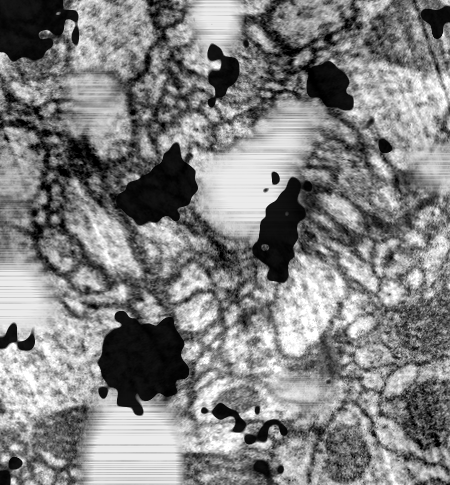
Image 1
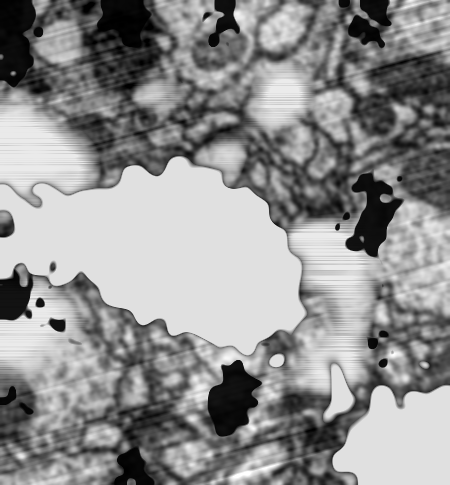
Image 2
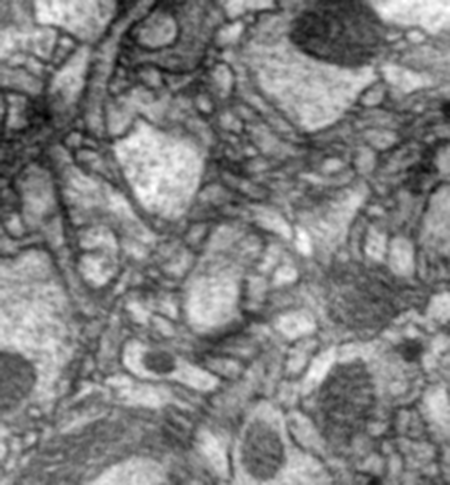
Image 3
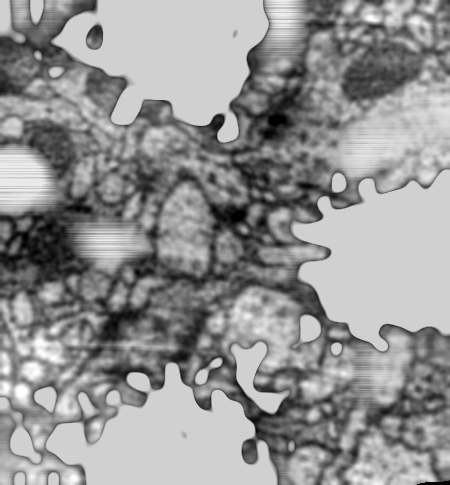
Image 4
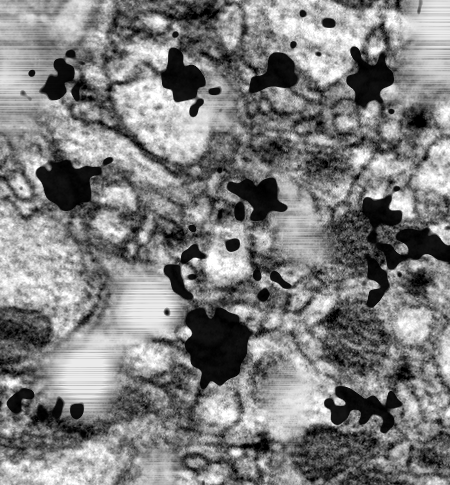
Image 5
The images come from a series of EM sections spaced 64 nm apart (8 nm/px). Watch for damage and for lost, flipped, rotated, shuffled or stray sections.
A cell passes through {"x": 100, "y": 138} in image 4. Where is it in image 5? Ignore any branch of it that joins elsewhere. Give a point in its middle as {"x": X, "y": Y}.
{"x": 289, "y": 324}

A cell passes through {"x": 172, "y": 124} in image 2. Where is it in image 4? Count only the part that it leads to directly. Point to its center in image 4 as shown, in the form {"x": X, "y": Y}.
{"x": 110, "y": 188}

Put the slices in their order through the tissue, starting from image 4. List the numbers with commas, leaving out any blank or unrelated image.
4, 1, 3, 5, 2

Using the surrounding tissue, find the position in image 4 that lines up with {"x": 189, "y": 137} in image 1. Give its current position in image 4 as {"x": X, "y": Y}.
{"x": 317, "y": 379}

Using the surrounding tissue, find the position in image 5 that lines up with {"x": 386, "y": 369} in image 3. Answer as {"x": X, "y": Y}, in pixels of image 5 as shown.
{"x": 392, "y": 304}

